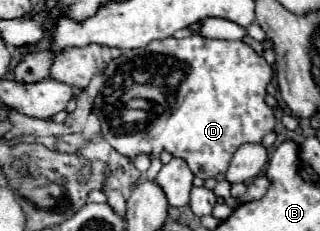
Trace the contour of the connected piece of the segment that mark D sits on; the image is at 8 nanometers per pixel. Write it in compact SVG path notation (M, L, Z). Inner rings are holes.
M188 36L182 40L164 38L150 42L146 48L128 50L108 64L106 82L94 100L94 112L102 122L104 140L120 154L128 158L146 154L152 158L168 150L172 156L184 158L194 176L204 180L216 178L228 170L238 146L244 142L260 142L274 130L274 110L264 102L272 74L272 66L240 40L228 42L204 36ZM134 98L138 98L138 106L130 102Z

